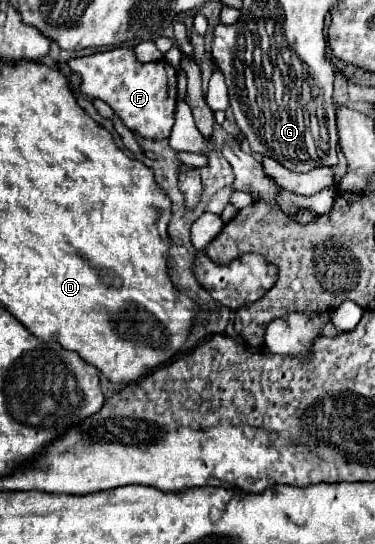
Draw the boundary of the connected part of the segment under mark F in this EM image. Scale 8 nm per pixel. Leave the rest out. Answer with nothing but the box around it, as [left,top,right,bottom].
[69,47,177,139]

